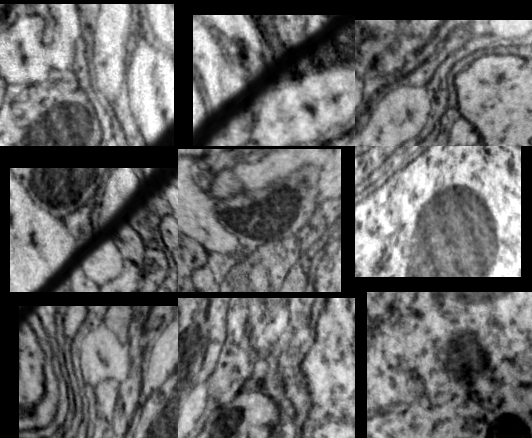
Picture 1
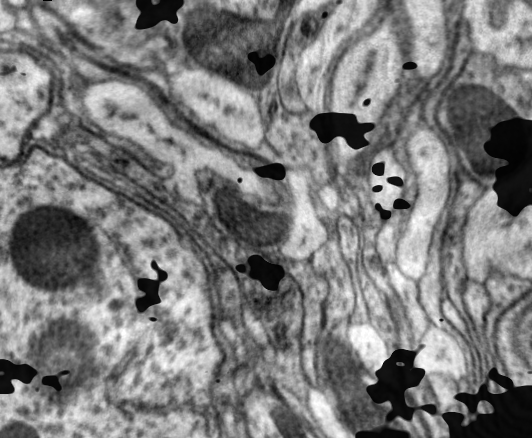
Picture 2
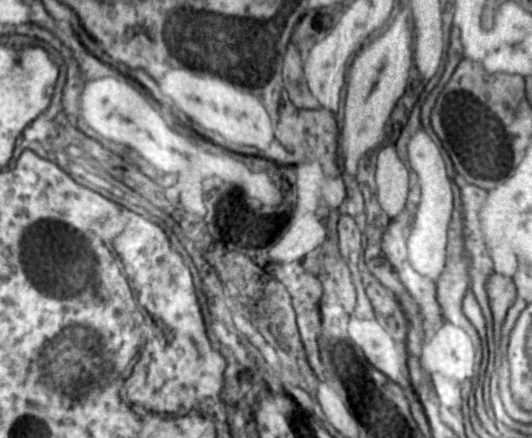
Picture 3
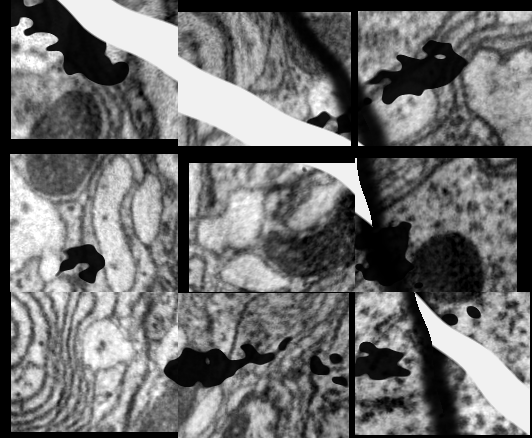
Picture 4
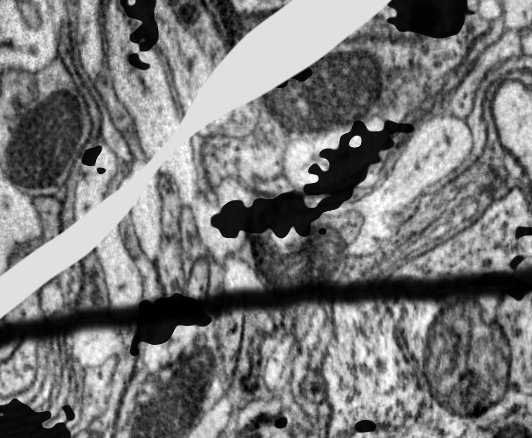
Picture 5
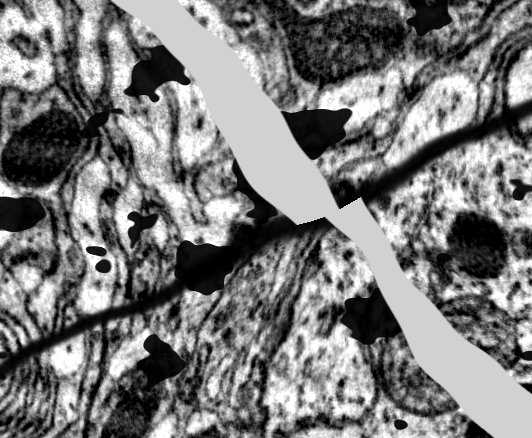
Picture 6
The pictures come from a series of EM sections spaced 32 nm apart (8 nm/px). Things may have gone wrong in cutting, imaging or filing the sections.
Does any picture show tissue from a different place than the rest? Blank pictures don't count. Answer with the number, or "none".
none

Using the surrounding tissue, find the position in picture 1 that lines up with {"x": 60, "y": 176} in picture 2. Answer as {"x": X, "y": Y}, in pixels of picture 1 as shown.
{"x": 446, "y": 152}

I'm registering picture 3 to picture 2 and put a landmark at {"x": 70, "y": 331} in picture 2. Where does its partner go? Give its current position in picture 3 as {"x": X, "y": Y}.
{"x": 81, "y": 335}

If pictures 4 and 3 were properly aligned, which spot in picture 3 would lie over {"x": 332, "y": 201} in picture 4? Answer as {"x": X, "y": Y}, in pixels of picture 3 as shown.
{"x": 250, "y": 189}

